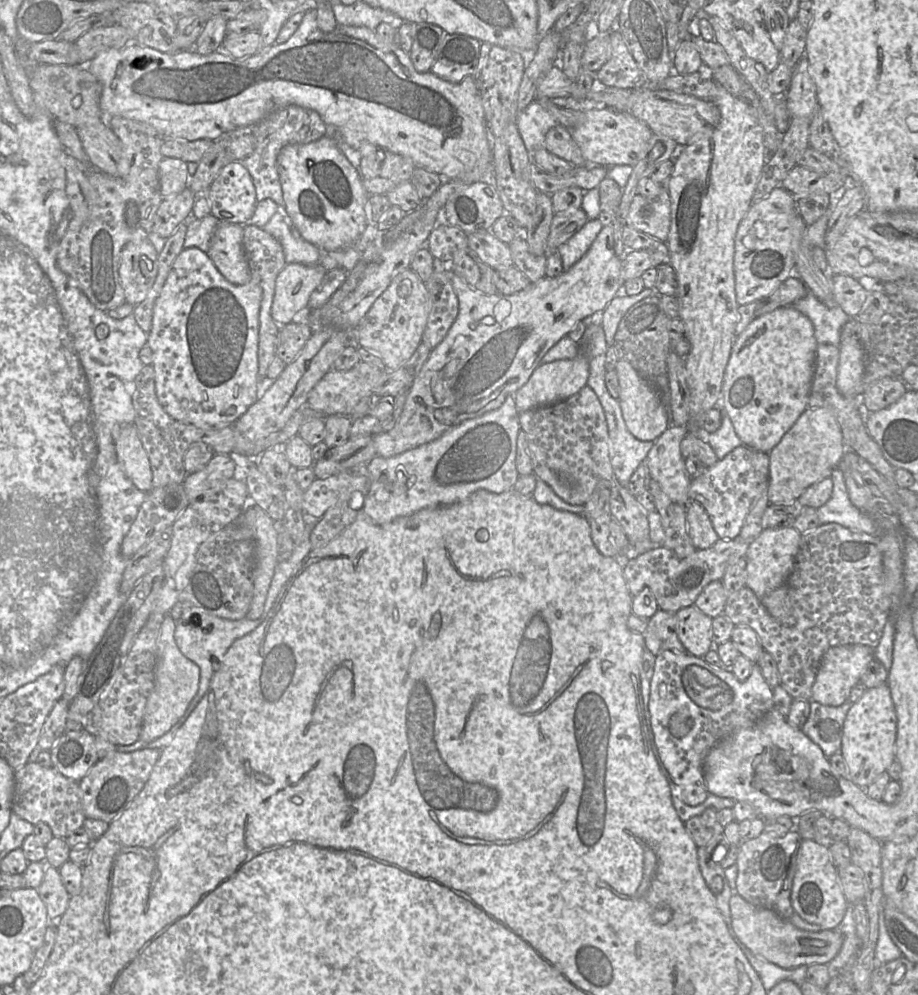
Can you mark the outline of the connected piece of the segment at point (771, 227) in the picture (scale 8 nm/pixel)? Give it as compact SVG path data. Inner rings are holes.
M774 188L768 196L754 202L741 220L734 244L735 293L739 306L767 298L794 273L800 248L801 231L796 225L795 198L784 188Z

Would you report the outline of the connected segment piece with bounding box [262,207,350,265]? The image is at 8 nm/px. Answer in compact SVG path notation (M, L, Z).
M280 207L262 228L281 244L287 264L317 265L321 253L345 251L350 248L325 251L307 242L292 227L285 209Z

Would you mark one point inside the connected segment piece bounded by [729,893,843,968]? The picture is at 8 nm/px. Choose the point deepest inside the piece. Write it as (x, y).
(770, 936)

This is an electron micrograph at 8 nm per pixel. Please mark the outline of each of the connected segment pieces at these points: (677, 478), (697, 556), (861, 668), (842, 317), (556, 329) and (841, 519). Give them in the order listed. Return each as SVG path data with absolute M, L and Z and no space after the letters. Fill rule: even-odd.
M670 426L656 441L643 464L649 468L650 478L659 483L672 502L686 506L693 477L687 472L681 443L689 433L687 426Z
M719 539L709 548L697 550L680 559L671 550L657 545L639 555L623 559L623 575L630 594L634 597L644 588L651 590L659 609L666 612L692 606L703 589L712 581L721 581L728 566L745 557L749 542L740 539Z
M849 644L829 648L821 658L811 700L822 705L838 707L849 699L852 688L860 682L868 664L874 658L874 649L862 644Z
M811 292L788 307L794 307L811 320L818 344L840 346L842 329L851 319L841 307L826 305Z
M619 208L617 220L614 225L603 226L596 239L592 243L587 253L575 263L567 272L562 273L557 277L544 277L536 283L531 284L526 289L517 292L512 295L503 295L496 293L493 295L486 295L481 293L472 287L470 287L460 276L453 274L452 285L457 295L459 303L459 312L456 320L449 329L445 338L435 348L431 350L428 359L425 361L420 371L414 378L410 388L405 393L405 402L400 415L396 418L394 426L386 432L373 435L373 443L377 452L377 456L382 458L389 458L398 454L401 454L407 450L413 449L420 445L431 442L445 432L449 431L453 427L461 424L462 422L479 417L487 412L498 409L506 401L508 396L514 395L514 393L520 389L530 378L534 370L541 364L541 360L544 355L563 337L569 335L574 330L576 325L583 321L585 318L592 316L596 312L603 312L608 304L619 294L622 293L622 287L625 283L623 278L623 259L627 251L622 239L620 229Z
M835 469L832 473L833 492L831 498L817 509L823 524L837 523L853 532L879 535L886 531L897 531L899 519L895 515L876 514L877 520L855 507L848 495L843 473Z

